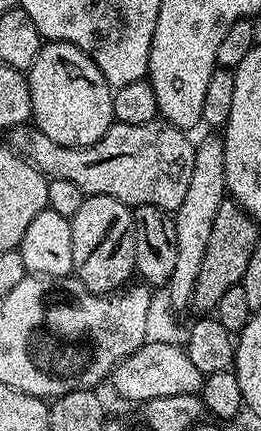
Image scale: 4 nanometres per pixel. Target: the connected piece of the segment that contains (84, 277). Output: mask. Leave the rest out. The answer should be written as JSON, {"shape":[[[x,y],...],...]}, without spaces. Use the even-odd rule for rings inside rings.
{"shape":[[[86,195],[83,205],[79,205],[79,213],[75,213],[71,220],[71,253],[73,275],[84,287],[97,295],[120,292],[132,280],[129,278],[134,278],[137,270],[130,207],[115,201],[115,197]]]}

